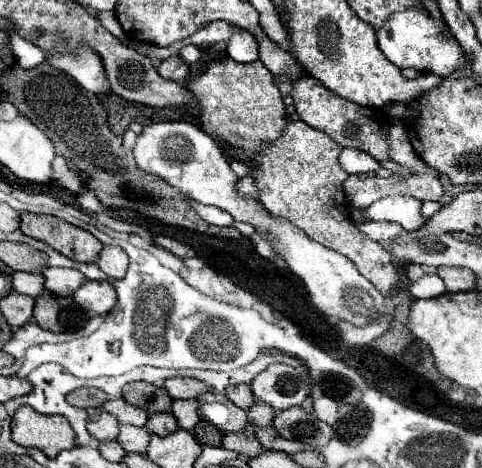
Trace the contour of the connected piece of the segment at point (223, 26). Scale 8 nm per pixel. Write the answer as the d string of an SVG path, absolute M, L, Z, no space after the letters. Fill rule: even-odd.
M214 21L208 27L196 31L194 35L190 35L188 43L198 45L198 47L206 47L206 45L214 45L214 43L220 43L220 41L228 41L230 29L232 29L230 23L226 23L226 21Z

